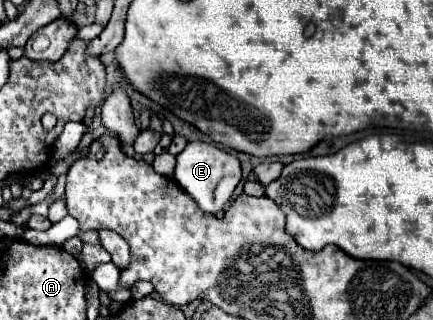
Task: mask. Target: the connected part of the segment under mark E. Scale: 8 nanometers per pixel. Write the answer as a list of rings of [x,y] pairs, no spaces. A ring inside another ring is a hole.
[[[189,142],[185,150],[177,156],[177,166],[173,172],[175,182],[197,202],[197,206],[205,214],[217,214],[225,202],[229,202],[235,186],[241,180],[241,166],[239,160],[209,142]],[[221,184],[221,196],[215,196],[215,188]]]

